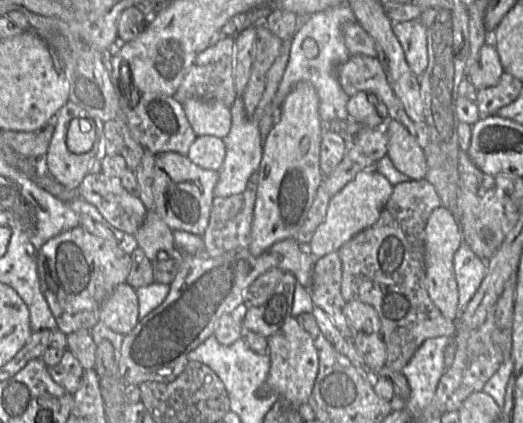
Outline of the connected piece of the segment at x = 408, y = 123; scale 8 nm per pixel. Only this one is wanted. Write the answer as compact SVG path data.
M351 55L348 61L337 67L337 76L343 91L349 97L360 91L373 92L380 96L388 109L390 119L403 124L409 132L417 138L419 145L424 149L424 151L426 150L431 143L430 130L426 121L414 122L409 118L403 104L389 84L385 71L377 57Z

